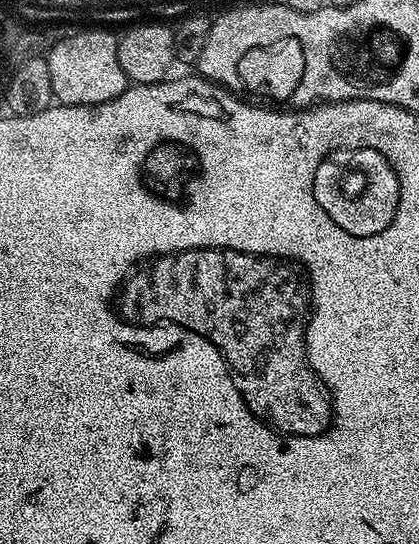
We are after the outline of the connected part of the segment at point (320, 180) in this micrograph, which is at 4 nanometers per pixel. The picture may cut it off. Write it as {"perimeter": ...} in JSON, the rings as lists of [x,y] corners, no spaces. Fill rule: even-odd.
{"perimeter":[[[370,145],[362,147],[355,148],[352,153],[352,161],[364,177],[364,185],[367,188],[359,195],[359,203],[345,203],[348,199],[346,191],[332,191],[330,195],[326,195],[326,169],[322,169],[320,177],[315,177],[312,188],[315,199],[336,225],[345,229],[351,236],[370,237],[384,232],[392,224],[400,200],[400,186],[397,174],[394,173],[393,166],[386,160],[385,155]],[[368,200],[370,203],[367,203]]]}

